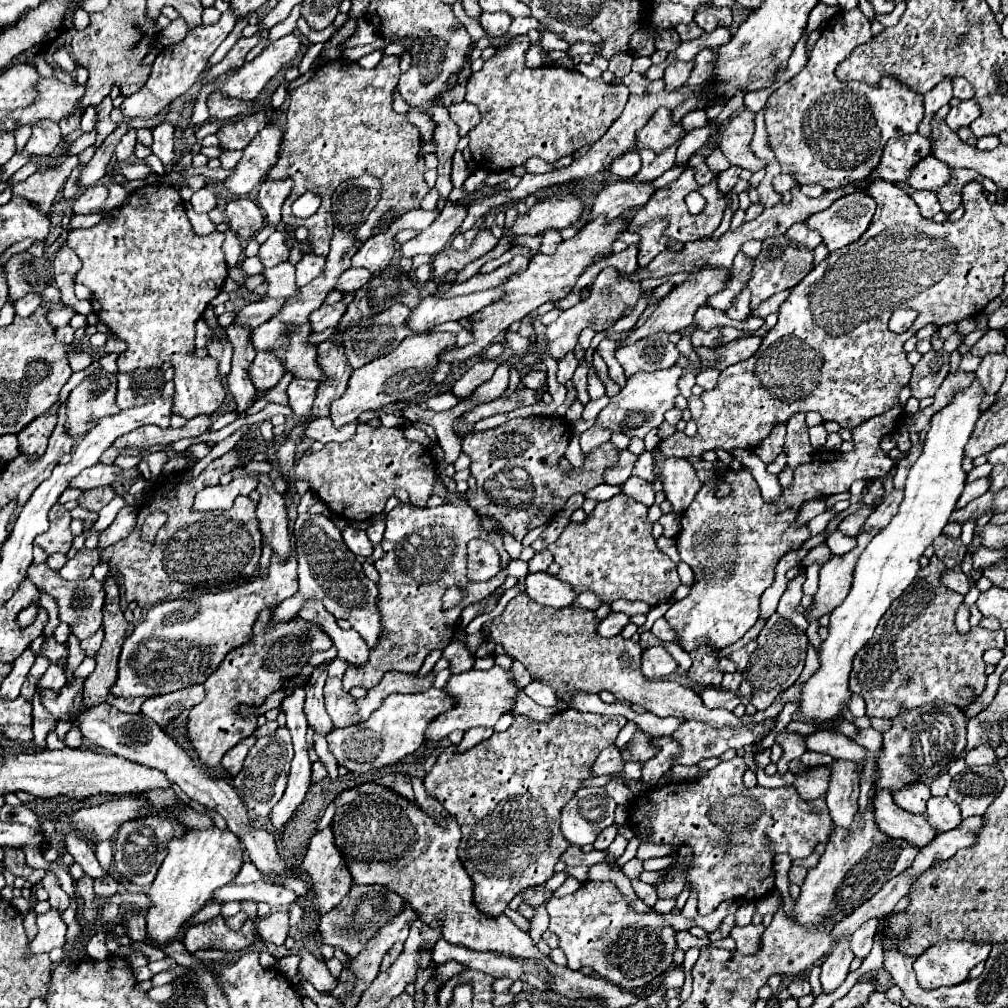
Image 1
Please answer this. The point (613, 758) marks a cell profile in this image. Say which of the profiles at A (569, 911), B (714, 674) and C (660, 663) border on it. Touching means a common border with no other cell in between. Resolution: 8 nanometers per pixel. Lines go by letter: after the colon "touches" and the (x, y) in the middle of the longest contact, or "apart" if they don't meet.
A: apart
B: apart
C: apart

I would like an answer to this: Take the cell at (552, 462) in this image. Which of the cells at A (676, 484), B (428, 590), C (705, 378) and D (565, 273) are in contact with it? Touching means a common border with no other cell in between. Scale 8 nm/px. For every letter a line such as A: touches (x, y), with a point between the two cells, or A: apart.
A: apart
B: touches (473, 509)
C: apart
D: apart

